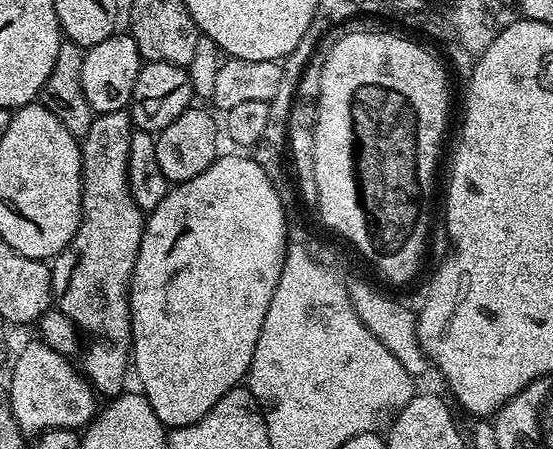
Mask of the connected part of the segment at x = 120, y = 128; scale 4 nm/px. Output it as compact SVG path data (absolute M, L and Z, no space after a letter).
M127 109L119 110L118 112L106 112L105 114L97 114L92 119L90 124L90 132L86 132L86 136L80 142L80 156L82 159L82 176L84 177L84 187L82 188L82 204L80 205L80 227L78 232L72 238L72 242L68 245L67 250L57 254L52 267L52 297L54 299L55 309L62 313L71 322L76 323L81 331L84 330L93 338L96 343L93 346L88 346L84 350L84 366L82 365L82 373L89 382L92 383L92 389L97 395L115 396L125 389L124 377L129 377L130 374L130 351L132 348L132 313L130 312L130 304L128 303L128 292L132 289L132 273L134 272L134 264L138 256L138 248L142 244L142 232L144 231L144 223L146 221L145 211L138 208L138 204L134 200L134 196L130 192L130 184L128 183L128 161L130 160L130 140L132 139L132 116Z

